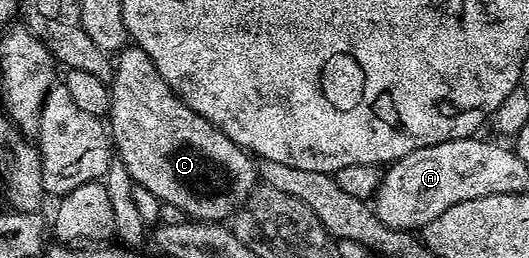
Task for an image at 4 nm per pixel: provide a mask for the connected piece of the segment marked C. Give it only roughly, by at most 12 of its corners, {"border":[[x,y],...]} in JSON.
{"border":[[134,43],[115,54],[110,141],[135,184],[227,222],[256,161]]}

